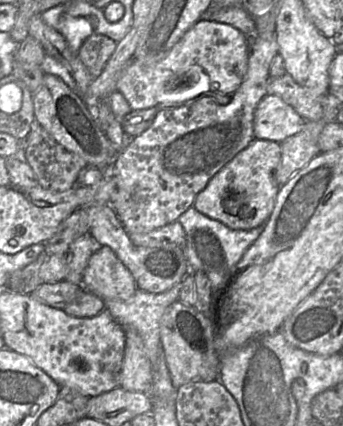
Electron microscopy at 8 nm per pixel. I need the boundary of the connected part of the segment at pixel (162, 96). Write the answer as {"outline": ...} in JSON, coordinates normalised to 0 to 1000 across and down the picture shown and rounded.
{"outline":[[[586,45],[577,52],[571,52],[536,80],[536,85],[504,108],[504,113],[496,117],[490,129],[469,143],[458,146],[455,150],[420,153],[414,148],[397,148],[385,141],[376,148],[376,153],[367,157],[362,169],[356,171],[353,181],[347,183],[341,192],[338,214],[350,216],[364,228],[385,261],[434,256],[464,244],[481,244],[487,239],[507,239],[501,237],[507,228],[522,225],[539,209],[554,209],[554,207],[563,207],[566,202],[569,202],[569,228],[571,225],[574,228],[577,225],[606,225],[606,223],[586,223],[603,216],[638,218],[638,221],[653,221],[653,223],[679,223],[688,216],[688,211],[697,207],[697,202],[703,200],[714,181],[714,174],[720,169],[726,124],[729,124],[729,106],[723,101],[723,87],[714,85],[694,68],[682,66],[679,61],[668,56],[636,54],[636,52],[624,52],[624,49],[612,49],[601,45]]]}

